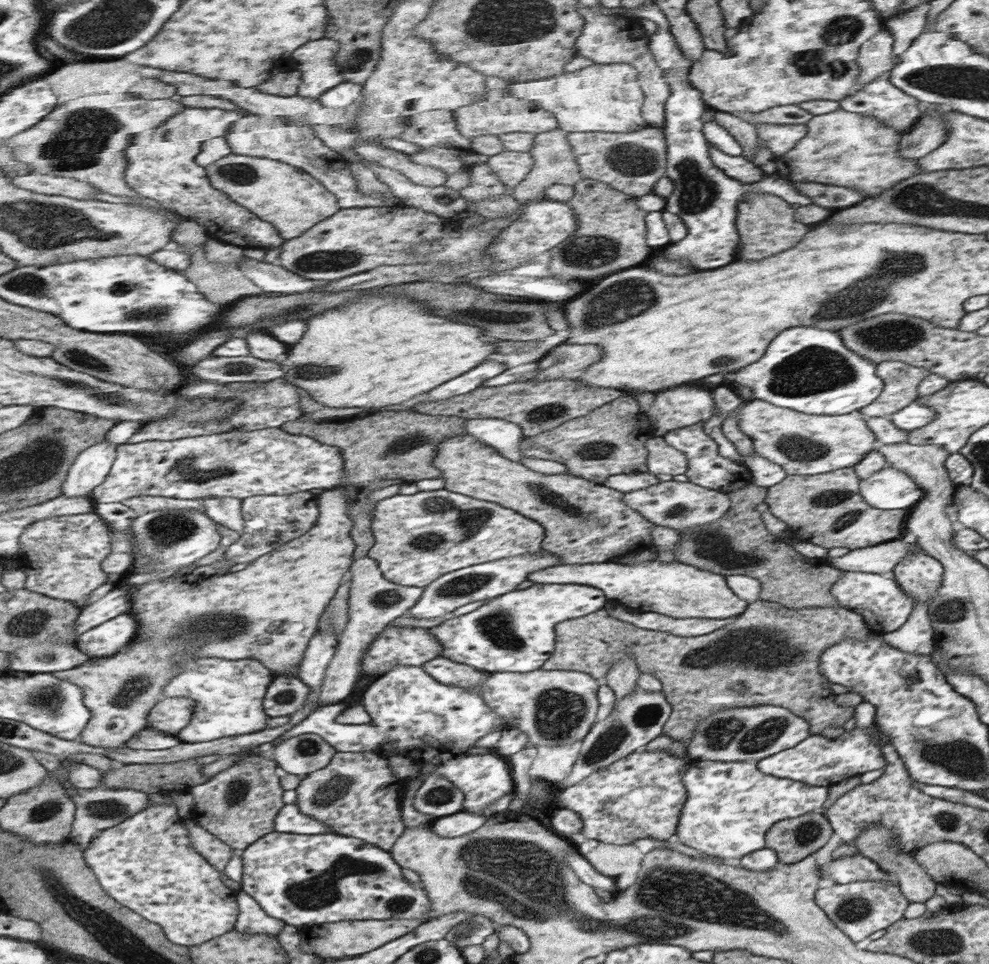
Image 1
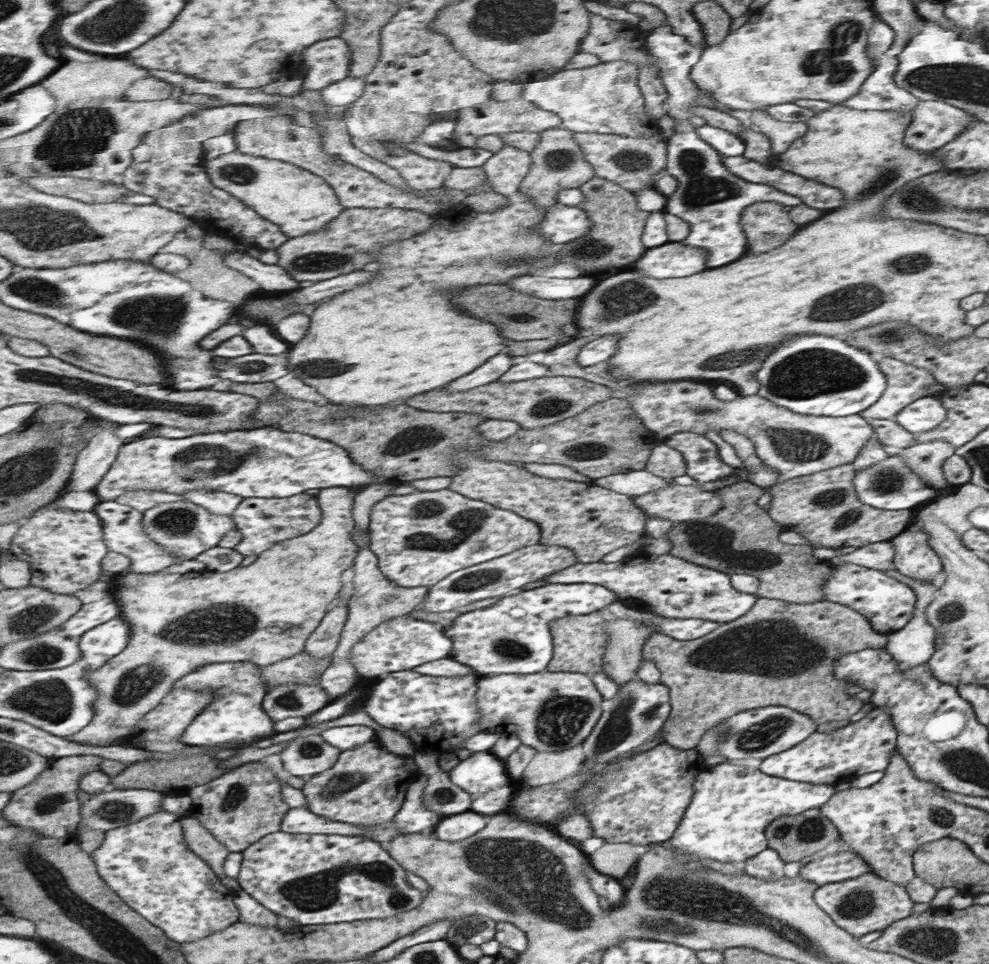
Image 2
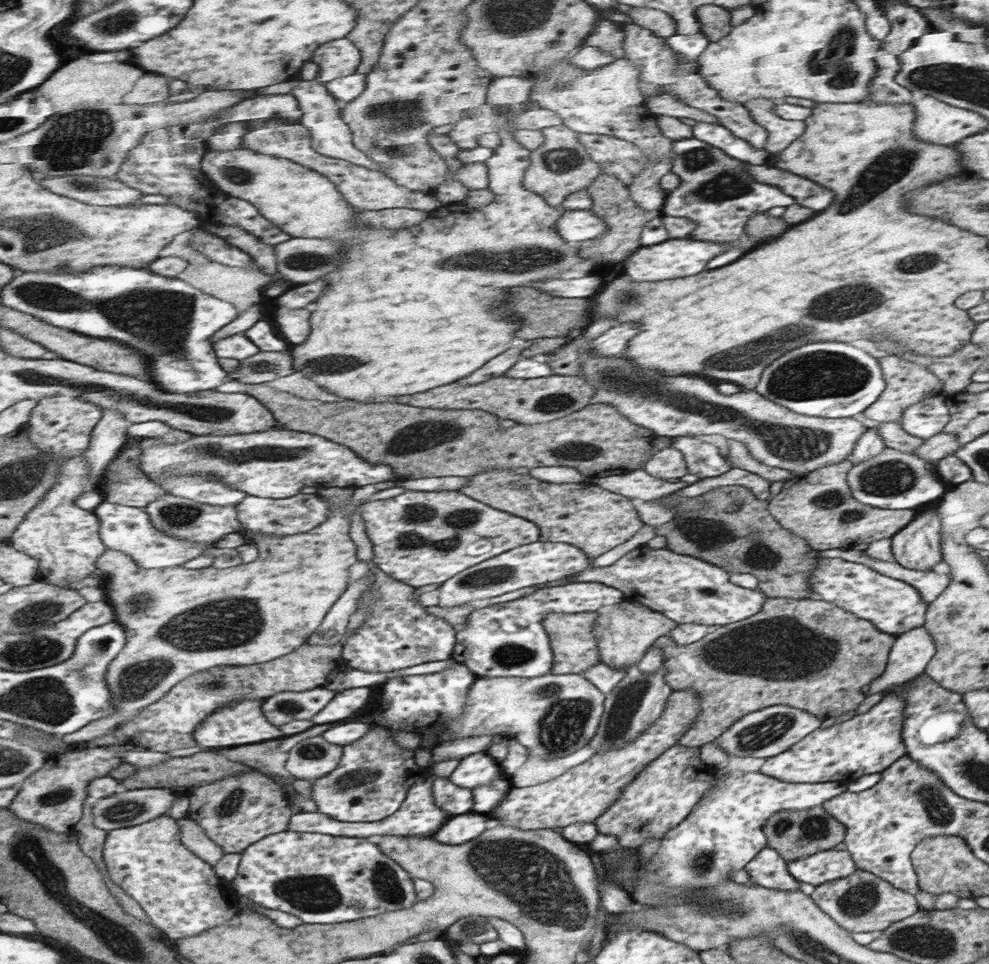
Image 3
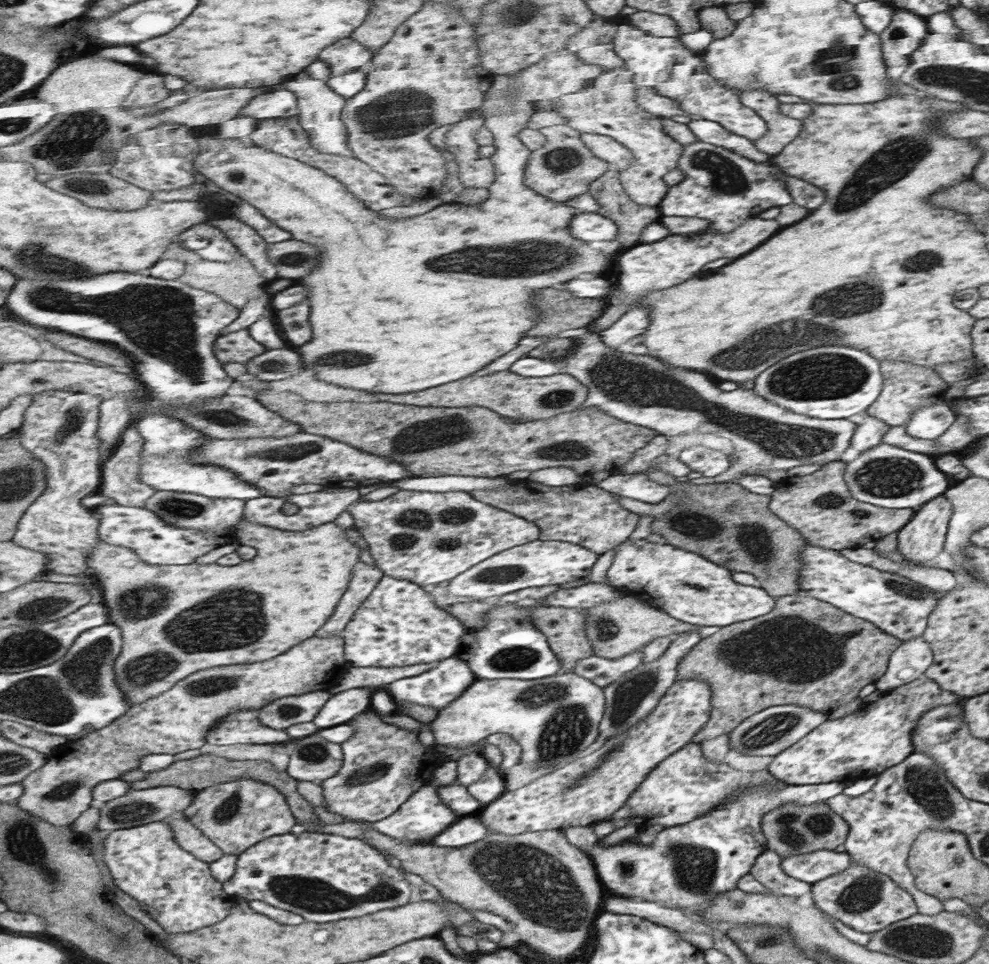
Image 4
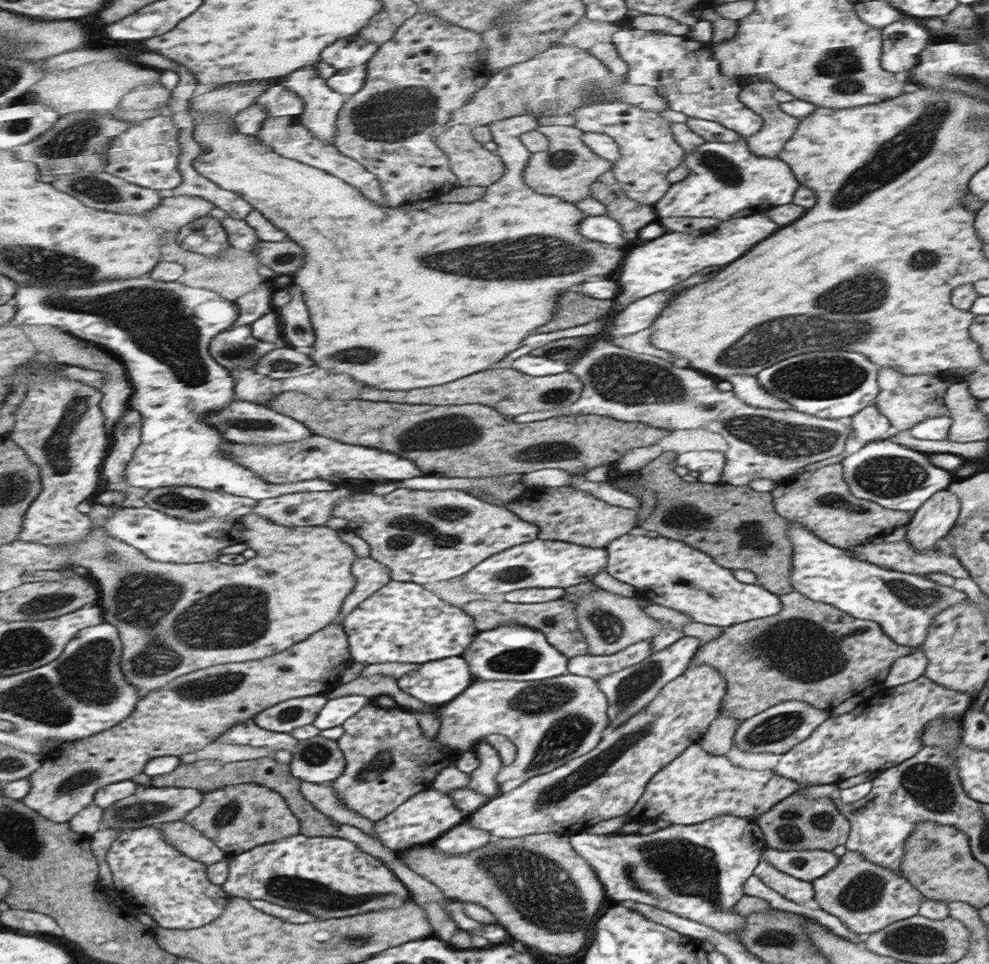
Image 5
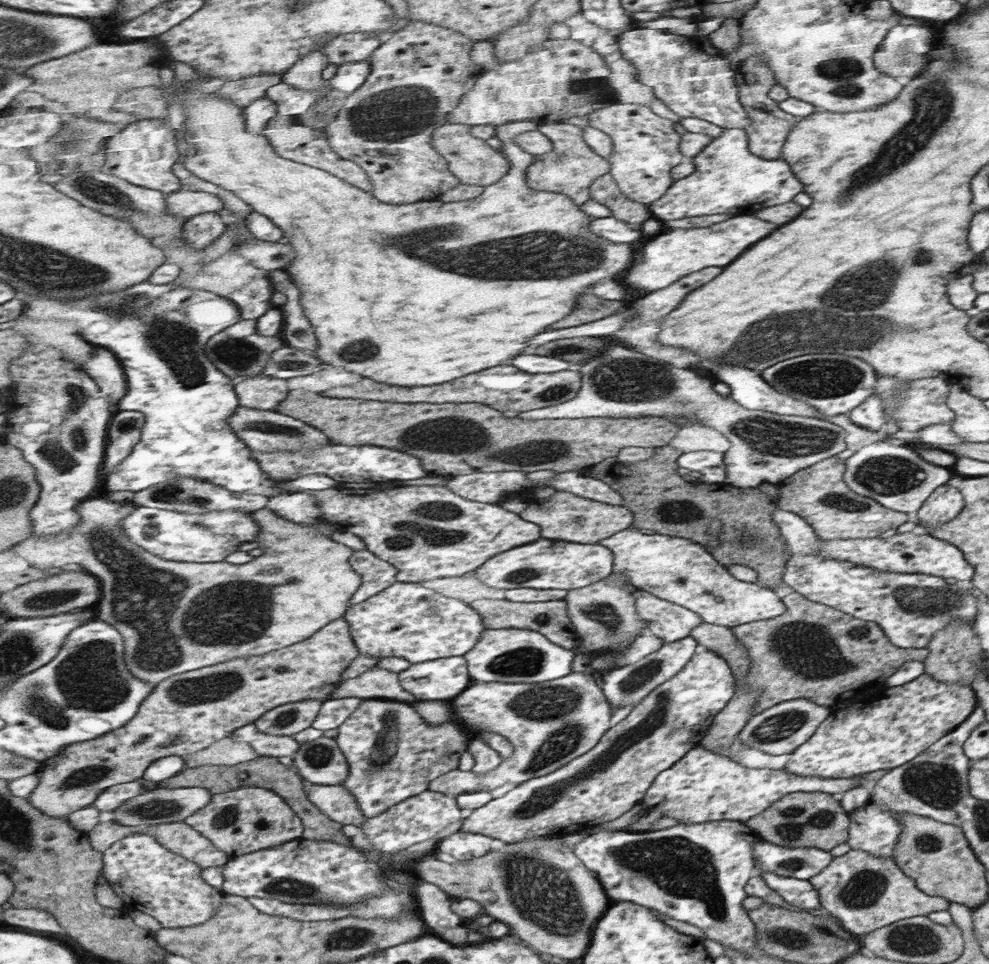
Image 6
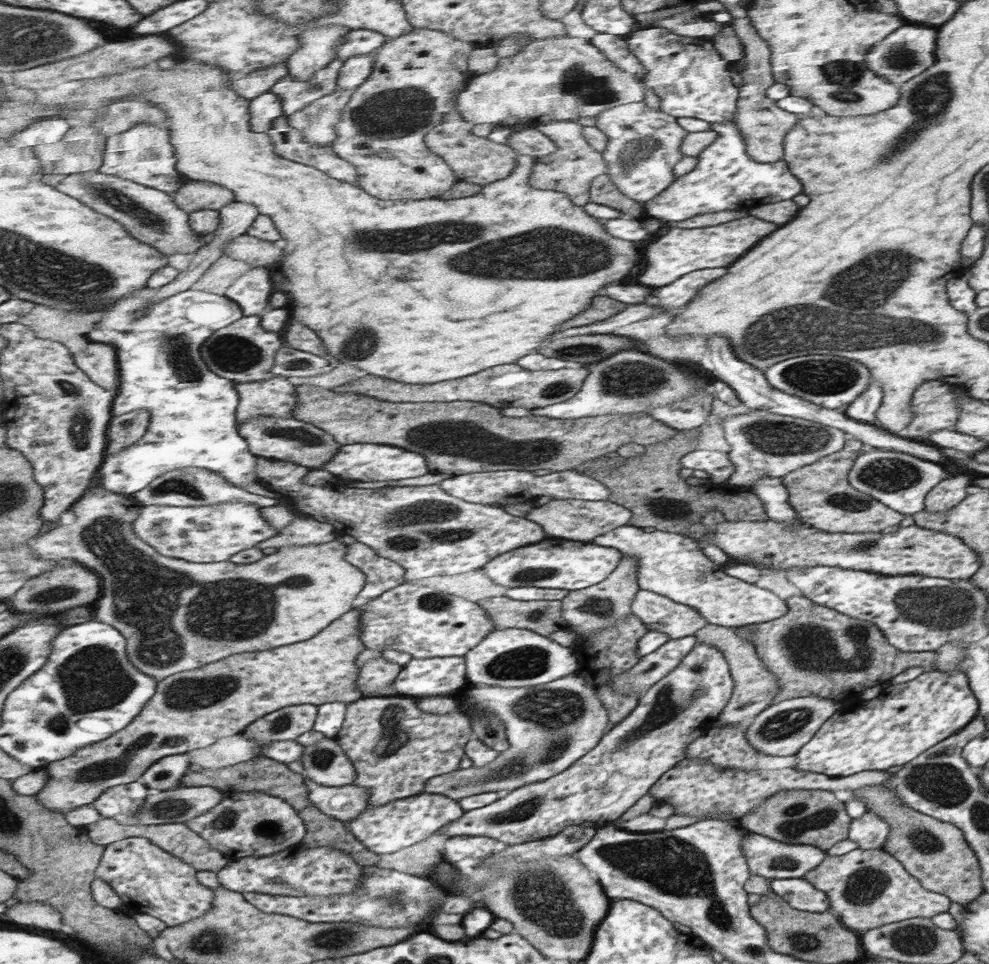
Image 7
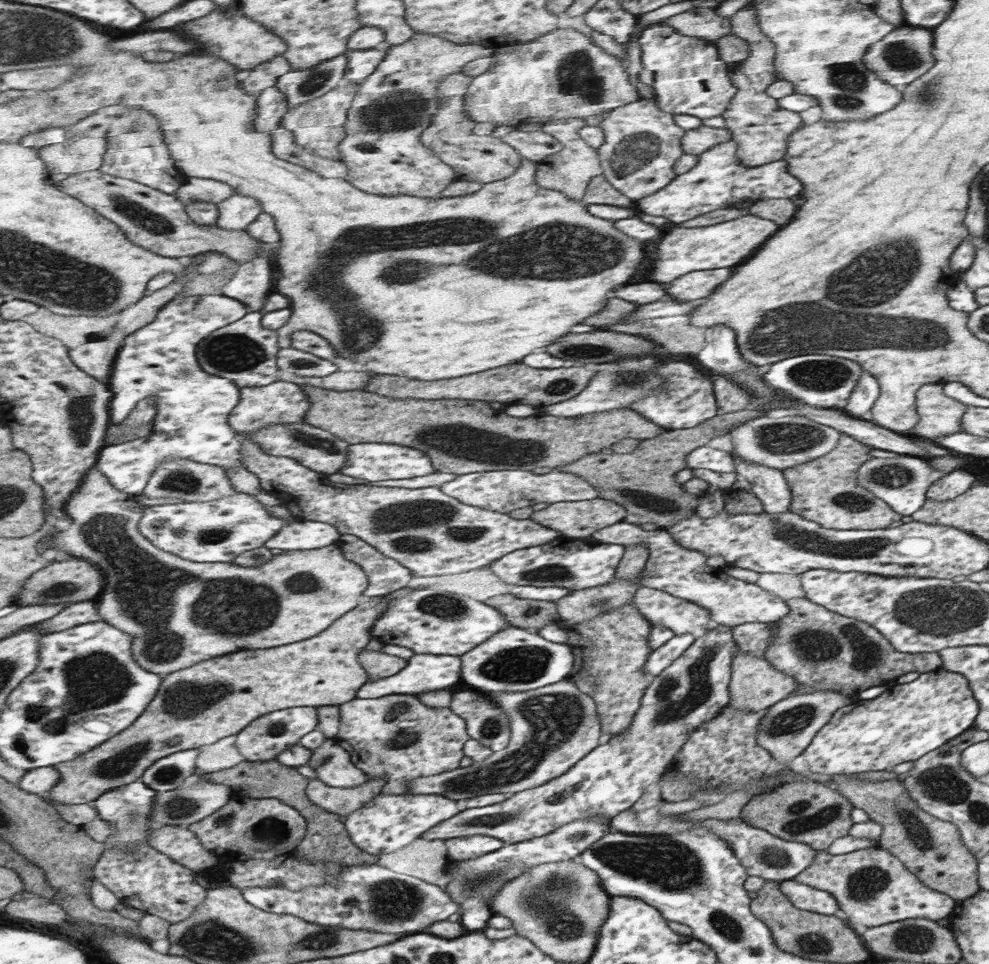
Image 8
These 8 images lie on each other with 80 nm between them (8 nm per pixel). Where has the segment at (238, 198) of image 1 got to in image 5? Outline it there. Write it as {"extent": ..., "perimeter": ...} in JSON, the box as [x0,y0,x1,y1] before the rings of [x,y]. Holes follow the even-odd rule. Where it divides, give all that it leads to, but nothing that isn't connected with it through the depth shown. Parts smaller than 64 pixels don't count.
{"extent":[192,115,623,390],"perimeter":[[[535,115],[515,116],[491,122],[491,125],[489,125],[494,137],[493,141],[498,147],[496,153],[501,157],[503,163],[506,164],[506,174],[503,175],[502,180],[495,182],[495,184],[487,188],[488,192],[485,197],[472,203],[439,202],[424,211],[409,210],[405,207],[395,208],[378,205],[374,200],[365,197],[355,186],[347,184],[345,180],[341,180],[338,176],[325,172],[323,169],[299,163],[297,160],[283,157],[279,152],[263,144],[255,136],[237,134],[235,121],[233,121],[234,118],[211,118],[211,120],[199,121],[199,124],[195,125],[194,140],[199,144],[202,152],[194,159],[192,166],[198,171],[200,176],[204,176],[221,189],[236,193],[253,208],[263,212],[273,224],[279,224],[278,227],[283,228],[287,232],[288,239],[301,242],[300,245],[305,252],[305,264],[303,264],[303,268],[299,268],[294,274],[293,281],[303,292],[303,302],[307,303],[309,317],[313,320],[315,332],[317,332],[317,338],[319,338],[317,344],[313,346],[315,354],[311,353],[311,358],[315,358],[317,367],[329,368],[333,374],[351,374],[355,380],[359,380],[363,384],[369,384],[369,386],[383,388],[383,390],[413,390],[413,388],[427,388],[427,386],[447,384],[447,382],[459,380],[463,376],[469,376],[469,374],[475,374],[475,372],[481,372],[481,370],[489,370],[493,364],[501,362],[505,356],[509,356],[511,352],[519,350],[523,346],[523,341],[528,336],[539,332],[539,328],[542,328],[554,319],[556,312],[558,312],[558,300],[560,300],[560,296],[564,292],[574,290],[573,286],[589,282],[591,278],[595,278],[599,274],[605,278],[605,274],[613,272],[617,268],[619,260],[621,260],[623,252],[619,248],[605,248],[600,242],[592,241],[583,233],[580,233],[580,224],[587,218],[587,214],[576,203],[557,196],[537,194],[537,192],[533,192],[525,184],[523,174],[525,174],[525,168],[527,168],[527,164],[531,160],[532,153],[523,145],[522,135],[539,128],[536,118],[537,116]],[[539,236],[547,236],[547,240],[543,240],[543,244],[527,244],[527,240],[539,240]],[[407,248],[415,248],[415,252],[419,252],[421,258],[415,258],[415,256],[409,258],[407,252],[405,252]],[[483,250],[485,250],[485,254]],[[437,264],[440,266],[437,266]],[[467,264],[473,266],[473,268],[469,268]],[[505,266],[511,268],[511,278],[509,280],[507,280]],[[459,274],[467,276],[459,276]],[[559,274],[563,274],[563,276],[559,276]],[[483,275],[485,275],[485,278],[483,278]]]}

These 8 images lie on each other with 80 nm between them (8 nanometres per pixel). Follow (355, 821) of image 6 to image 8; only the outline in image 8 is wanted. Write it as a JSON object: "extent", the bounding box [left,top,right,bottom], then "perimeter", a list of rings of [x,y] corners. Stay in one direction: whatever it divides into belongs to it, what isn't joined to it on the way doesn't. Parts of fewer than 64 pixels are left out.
{"extent":[307,778,387,817],"perimeter":[[[316,778],[310,781],[307,792],[315,804],[348,817],[381,794],[387,783],[387,779],[370,779],[355,788],[335,788]]]}

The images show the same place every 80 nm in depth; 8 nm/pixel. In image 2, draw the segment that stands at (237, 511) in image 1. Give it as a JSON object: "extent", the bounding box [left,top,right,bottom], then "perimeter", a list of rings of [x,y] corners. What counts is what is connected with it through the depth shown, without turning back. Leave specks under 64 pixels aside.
{"extent":[182,489,244,517],"perimeter":[[[209,489],[187,491],[183,493],[182,496],[184,496],[187,501],[208,508],[213,514],[227,515],[230,517],[238,510],[239,504],[241,504],[244,499],[242,496],[233,493]]]}

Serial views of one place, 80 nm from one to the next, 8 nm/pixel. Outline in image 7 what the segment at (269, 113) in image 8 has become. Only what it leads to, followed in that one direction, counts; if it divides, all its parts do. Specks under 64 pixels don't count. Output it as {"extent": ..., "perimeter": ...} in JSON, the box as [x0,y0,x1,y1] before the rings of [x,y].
{"extent":[250,91,286,134],"perimeter":[[[273,91],[254,98],[250,107],[251,128],[255,133],[267,134],[273,122],[286,114],[282,98]]]}

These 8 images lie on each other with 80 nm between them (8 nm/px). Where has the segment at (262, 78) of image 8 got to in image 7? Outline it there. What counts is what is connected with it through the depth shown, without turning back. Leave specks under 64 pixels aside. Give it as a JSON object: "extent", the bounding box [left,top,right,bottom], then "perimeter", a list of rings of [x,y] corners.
{"extent":[235,63,290,101],"perimeter":[[[285,63],[271,65],[249,74],[243,80],[235,80],[235,91],[252,101],[254,98],[272,90],[281,78],[290,73]]]}

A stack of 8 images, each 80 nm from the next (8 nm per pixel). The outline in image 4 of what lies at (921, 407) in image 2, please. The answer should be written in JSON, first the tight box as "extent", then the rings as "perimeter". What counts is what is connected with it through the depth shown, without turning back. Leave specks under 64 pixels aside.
{"extent":[905,400,955,440],"perimeter":[[[939,400],[929,407],[916,410],[905,424],[905,432],[912,437],[935,440],[947,430],[955,418],[946,402]]]}

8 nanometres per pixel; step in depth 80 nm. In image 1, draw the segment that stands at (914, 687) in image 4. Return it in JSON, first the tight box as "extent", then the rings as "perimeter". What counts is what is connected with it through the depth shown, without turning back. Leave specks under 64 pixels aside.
{"extent":[755,722,887,788],"perimeter":[[[875,722],[868,728],[869,730],[865,730],[856,726],[851,732],[843,732],[841,736],[832,740],[823,736],[809,736],[802,743],[797,743],[794,747],[767,756],[755,763],[759,772],[767,773],[769,776],[783,777],[803,784],[829,788],[856,774],[862,775],[885,766],[886,762],[881,755],[881,747],[877,741],[887,743],[887,736],[877,732],[878,726]]]}

